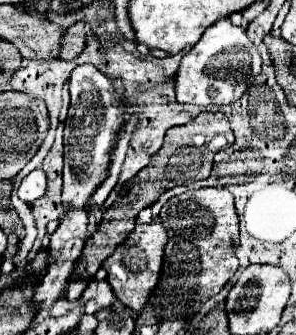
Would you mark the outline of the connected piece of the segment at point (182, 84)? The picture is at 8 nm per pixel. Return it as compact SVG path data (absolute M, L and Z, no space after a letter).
M229 17L213 23L199 43L183 55L179 71L175 75L175 91L179 103L193 103L193 105L229 105L247 91L253 79L261 73L261 55L255 43L249 39L243 27L231 23Z

